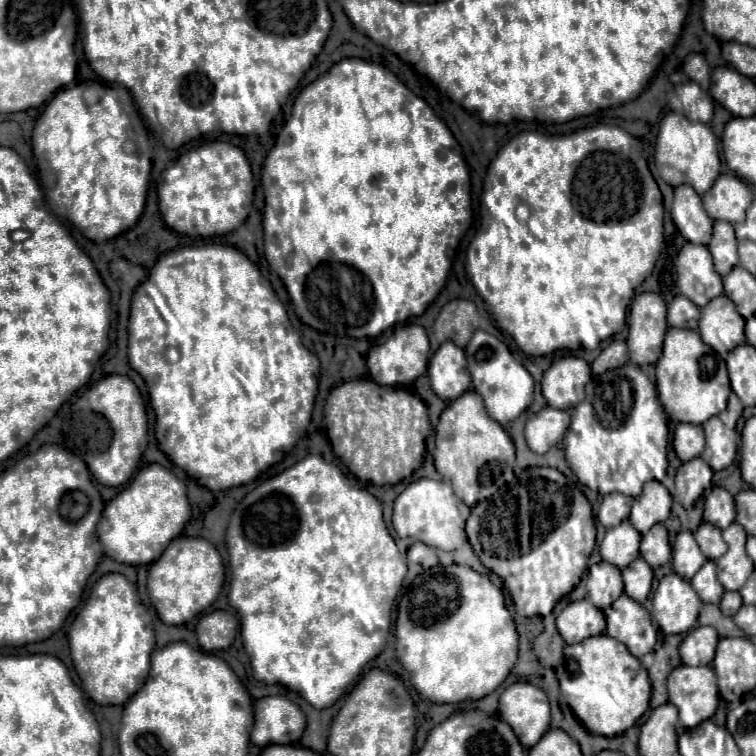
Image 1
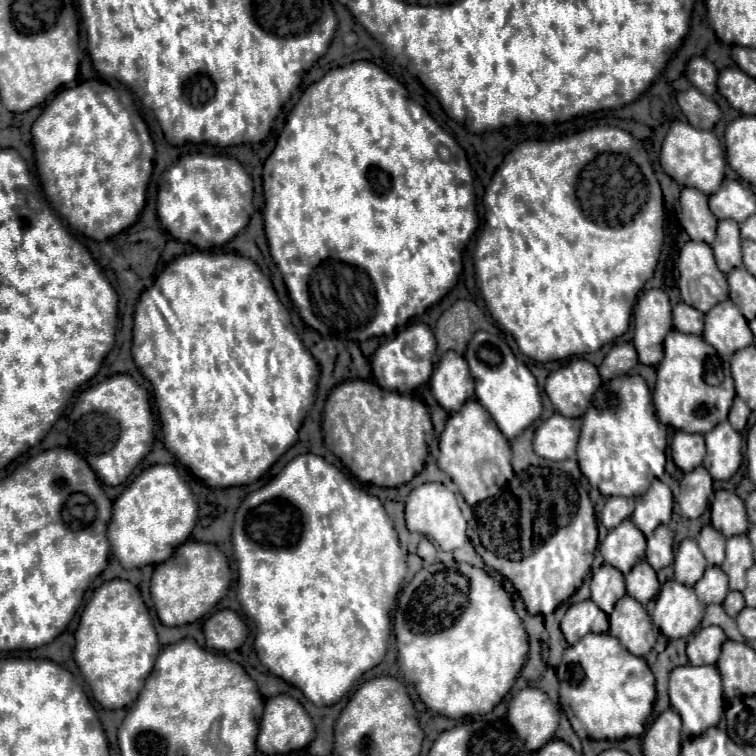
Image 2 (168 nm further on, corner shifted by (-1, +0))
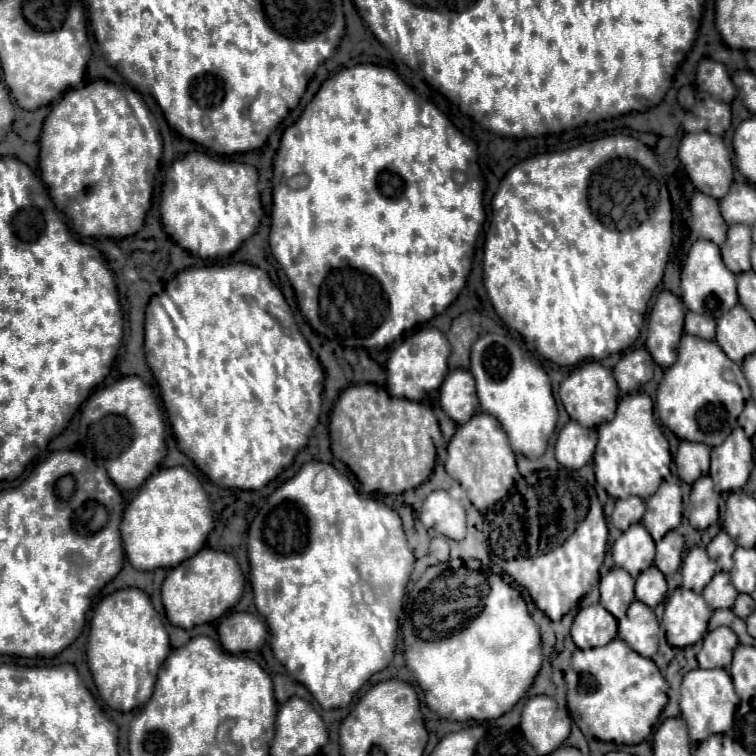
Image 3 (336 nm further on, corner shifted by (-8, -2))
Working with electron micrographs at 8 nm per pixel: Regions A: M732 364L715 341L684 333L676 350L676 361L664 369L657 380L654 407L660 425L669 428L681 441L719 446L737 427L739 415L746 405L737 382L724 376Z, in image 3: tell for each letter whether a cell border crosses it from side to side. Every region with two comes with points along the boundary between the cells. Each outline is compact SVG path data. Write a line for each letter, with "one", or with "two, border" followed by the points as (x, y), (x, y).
A: one

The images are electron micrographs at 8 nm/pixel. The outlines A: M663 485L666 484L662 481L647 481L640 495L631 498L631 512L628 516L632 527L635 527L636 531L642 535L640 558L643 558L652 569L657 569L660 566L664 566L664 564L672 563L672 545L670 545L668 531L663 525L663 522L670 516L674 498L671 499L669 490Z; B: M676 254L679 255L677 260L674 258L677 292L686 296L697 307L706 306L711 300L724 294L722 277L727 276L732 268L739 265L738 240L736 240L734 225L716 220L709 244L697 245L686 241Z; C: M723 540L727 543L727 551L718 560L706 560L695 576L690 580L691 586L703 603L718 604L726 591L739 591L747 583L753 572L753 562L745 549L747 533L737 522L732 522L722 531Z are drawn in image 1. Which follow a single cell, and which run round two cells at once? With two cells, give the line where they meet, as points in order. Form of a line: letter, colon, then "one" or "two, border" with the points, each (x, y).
A: two, border (662, 523), (656, 523), (642, 535)
B: two, border (706, 244), (714, 269), (721, 277)
C: two, border (716, 561), (718, 581), (725, 591)

